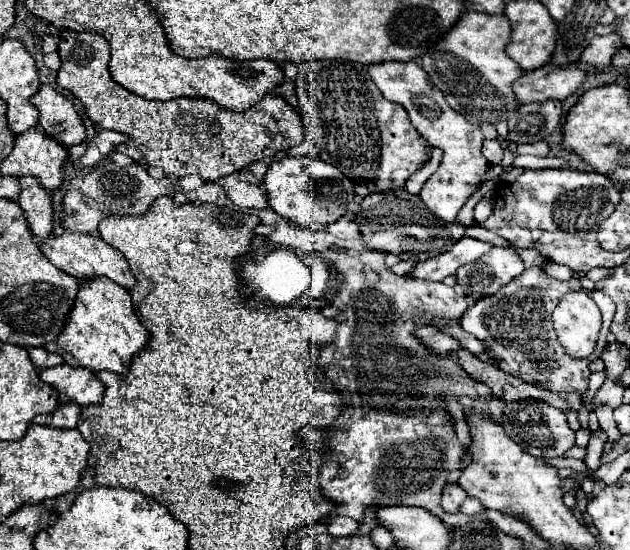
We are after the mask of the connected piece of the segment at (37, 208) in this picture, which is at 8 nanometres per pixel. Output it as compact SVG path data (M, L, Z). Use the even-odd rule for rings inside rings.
M19 177L19 199L17 205L23 209L25 221L29 231L35 235L35 239L43 241L47 235L53 233L53 207L51 207L51 195L39 185L39 179L35 177Z

